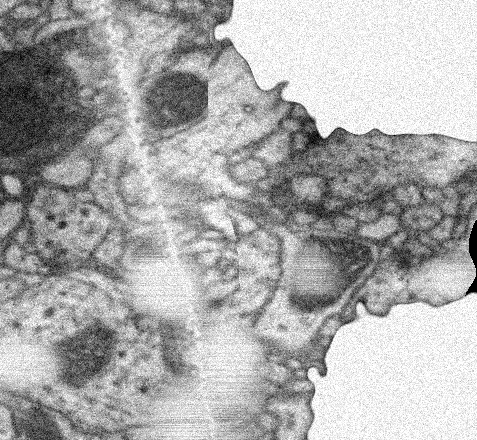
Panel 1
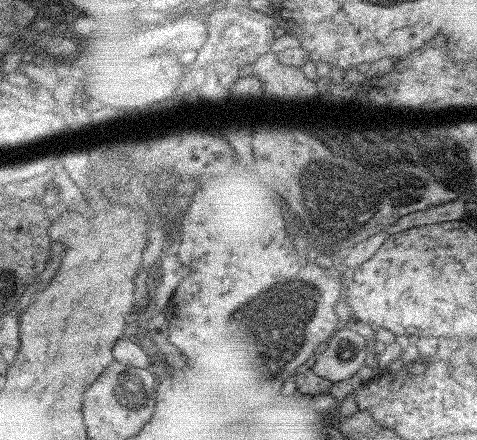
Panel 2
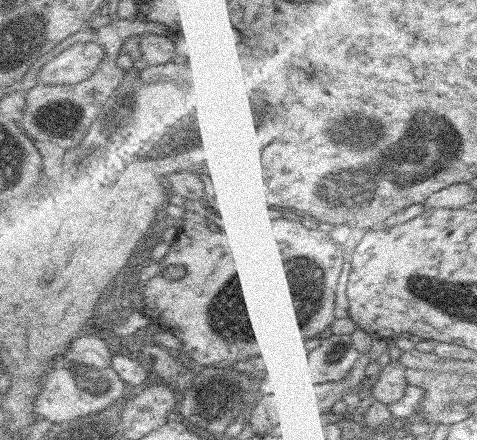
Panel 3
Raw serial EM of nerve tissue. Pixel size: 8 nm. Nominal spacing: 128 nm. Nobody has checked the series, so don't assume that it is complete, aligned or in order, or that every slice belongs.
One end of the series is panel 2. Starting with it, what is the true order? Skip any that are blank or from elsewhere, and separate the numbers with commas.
2, 3, 1

